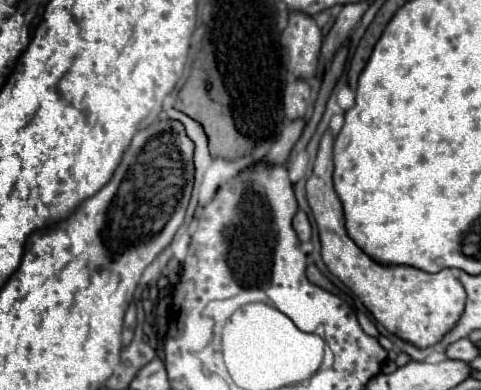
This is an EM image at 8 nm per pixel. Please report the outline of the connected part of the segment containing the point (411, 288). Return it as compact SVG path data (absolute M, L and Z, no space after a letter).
M325 131L319 143L319 153L315 159L313 175L307 179L307 201L315 217L319 239L321 239L321 257L327 269L339 277L371 311L371 315L395 337L425 349L441 341L453 325L461 319L465 311L465 289L451 269L443 269L435 275L425 273L415 267L405 265L379 265L369 255L365 255L347 235L343 205L333 189L333 135Z

